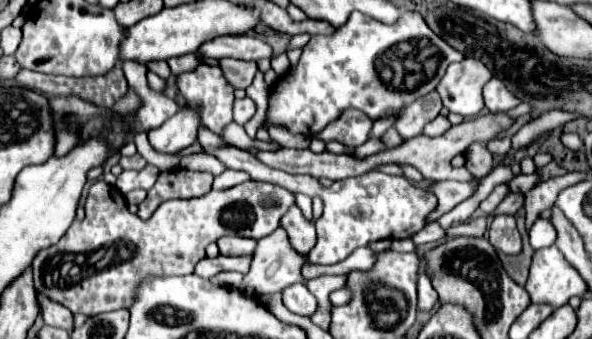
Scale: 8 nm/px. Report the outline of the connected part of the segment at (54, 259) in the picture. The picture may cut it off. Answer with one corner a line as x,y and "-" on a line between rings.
98,179
92,187
90,187
90,193
88,193
88,199
86,199
86,217
84,221
78,221
78,223
72,223
70,229
66,231
66,235
52,247
40,251
36,255
36,267
32,265
32,271
34,271
34,287
38,293
50,297
52,301
68,307
72,313
82,313
86,317
94,317
96,313
104,313
104,311
114,311
114,309
122,309
122,307
130,307
134,303
134,289
138,289
138,285
148,277
148,275
156,275
156,277
170,277
170,275
188,275
194,271
194,265
204,259
204,249
214,243
216,239
224,237
224,235
240,235
240,237
250,237
250,239
262,239
266,235
270,235
272,231
278,229
280,225
280,219
282,215
286,213
286,209
294,207
296,205
296,199
294,199
294,193
284,189
284,187
278,187
278,185
272,185
272,183
262,183
262,181
246,181
246,183
240,183
240,185
234,185
226,191
210,191
208,195
204,197
198,197
198,199
184,199
184,201
166,201
162,203
156,213
148,219
148,221
142,221
138,215
130,213
126,203
124,203
124,195
118,193
116,187
108,185
104,179

